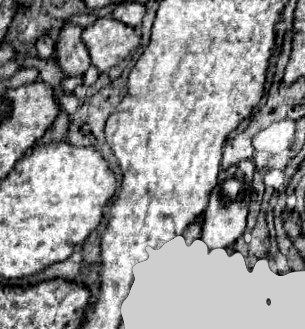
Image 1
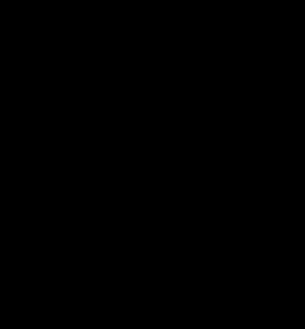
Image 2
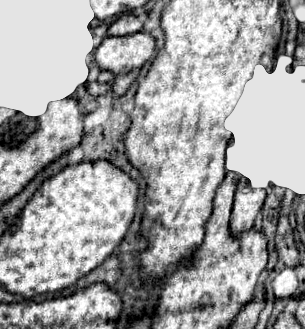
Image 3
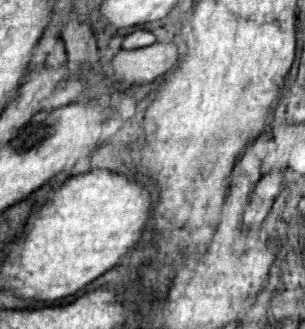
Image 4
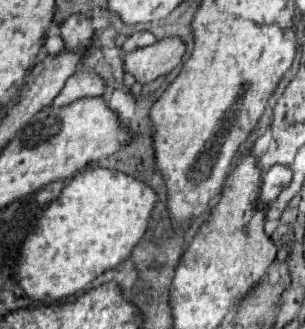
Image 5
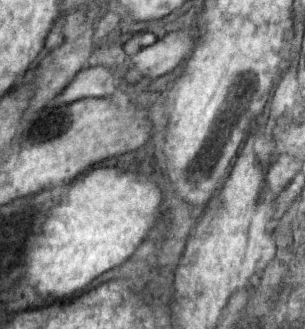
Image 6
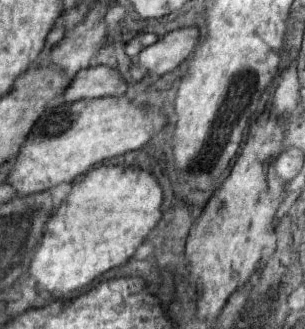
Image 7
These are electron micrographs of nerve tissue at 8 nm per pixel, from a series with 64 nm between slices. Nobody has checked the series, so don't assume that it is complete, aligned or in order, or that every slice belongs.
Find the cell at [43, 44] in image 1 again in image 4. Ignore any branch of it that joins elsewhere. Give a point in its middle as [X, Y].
[57, 56]

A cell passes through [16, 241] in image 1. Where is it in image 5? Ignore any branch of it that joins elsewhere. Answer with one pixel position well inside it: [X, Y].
[96, 224]

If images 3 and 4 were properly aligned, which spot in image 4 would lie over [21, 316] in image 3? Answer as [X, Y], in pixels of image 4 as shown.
[19, 323]

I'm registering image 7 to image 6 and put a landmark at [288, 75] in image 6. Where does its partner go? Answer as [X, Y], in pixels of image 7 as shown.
[288, 75]

